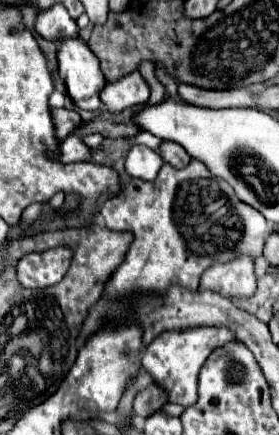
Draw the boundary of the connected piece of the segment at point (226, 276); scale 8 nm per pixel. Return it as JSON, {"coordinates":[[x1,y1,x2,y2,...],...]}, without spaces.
{"coordinates":[[239,257,231,263,215,263,203,273,201,291,219,291,219,295,231,297,251,297,255,293,257,279,253,273,253,259]]}

